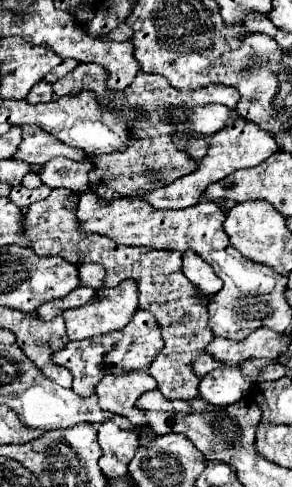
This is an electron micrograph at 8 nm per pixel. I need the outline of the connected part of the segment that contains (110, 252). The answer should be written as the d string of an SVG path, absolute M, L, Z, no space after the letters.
M52 189L52 193L46 199L42 199L40 203L32 203L32 207L26 207L22 211L22 215L24 215L24 235L28 235L28 239L32 243L32 251L36 255L46 255L46 257L60 255L60 257L64 257L66 261L70 261L74 265L98 261L98 263L102 263L106 267L104 287L116 287L124 279L136 279L138 289L140 289L140 309L150 311L156 317L162 339L166 341L164 349L150 363L148 373L158 381L158 391L166 399L190 399L190 397L198 395L198 381L200 379L192 371L192 359L196 359L196 355L204 353L204 347L212 341L214 335L212 335L212 331L208 327L208 311L206 311L204 303L196 303L196 289L192 287L192 283L188 283L186 275L182 273L182 253L148 249L148 247L124 247L124 245L112 243L112 239L108 239L106 235L80 231L80 223L76 219L78 199L80 199L80 195L76 195L74 191Z

